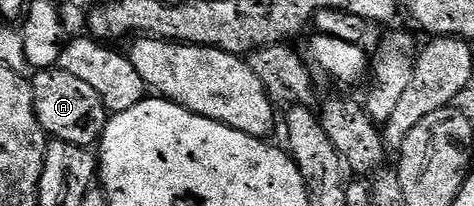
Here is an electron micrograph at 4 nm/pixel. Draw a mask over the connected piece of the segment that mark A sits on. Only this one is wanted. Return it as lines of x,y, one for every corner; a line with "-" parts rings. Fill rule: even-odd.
52,68
38,69
32,75
31,85
35,116
50,139
86,148
96,147
100,143
101,134
111,115
103,104
103,96
99,96
99,92
91,88
91,84
71,76
71,72

